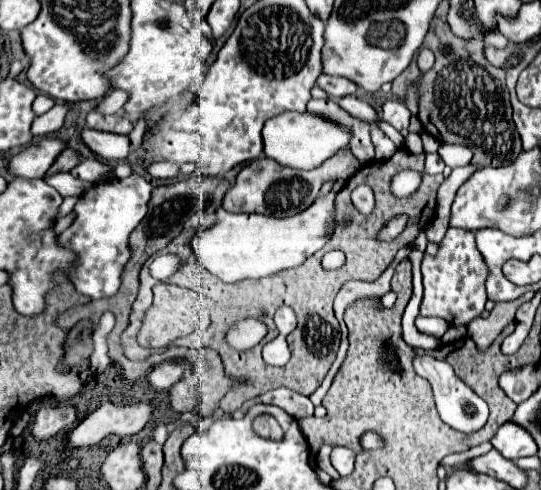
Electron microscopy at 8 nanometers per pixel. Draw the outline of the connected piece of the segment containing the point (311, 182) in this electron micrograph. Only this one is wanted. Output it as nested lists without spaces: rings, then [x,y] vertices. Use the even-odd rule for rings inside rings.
[[[340,150],[336,156],[326,160],[322,166],[308,170],[308,172],[284,168],[270,158],[252,160],[240,170],[234,186],[224,196],[222,206],[230,212],[256,212],[256,214],[276,216],[276,218],[294,216],[294,214],[306,210],[316,200],[322,184],[328,178],[348,180],[358,170],[360,170],[360,162],[350,154],[350,150]]]

